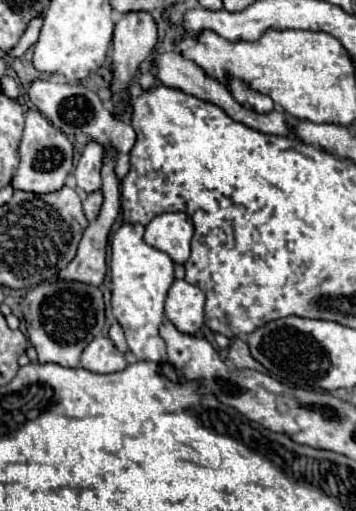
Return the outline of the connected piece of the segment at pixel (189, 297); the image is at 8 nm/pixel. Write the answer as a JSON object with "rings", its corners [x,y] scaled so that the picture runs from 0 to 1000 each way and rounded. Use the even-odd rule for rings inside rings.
{"rings":[[[489,550],[466,581],[466,624],[522,656],[551,656],[573,636],[579,577],[528,550]]]}

